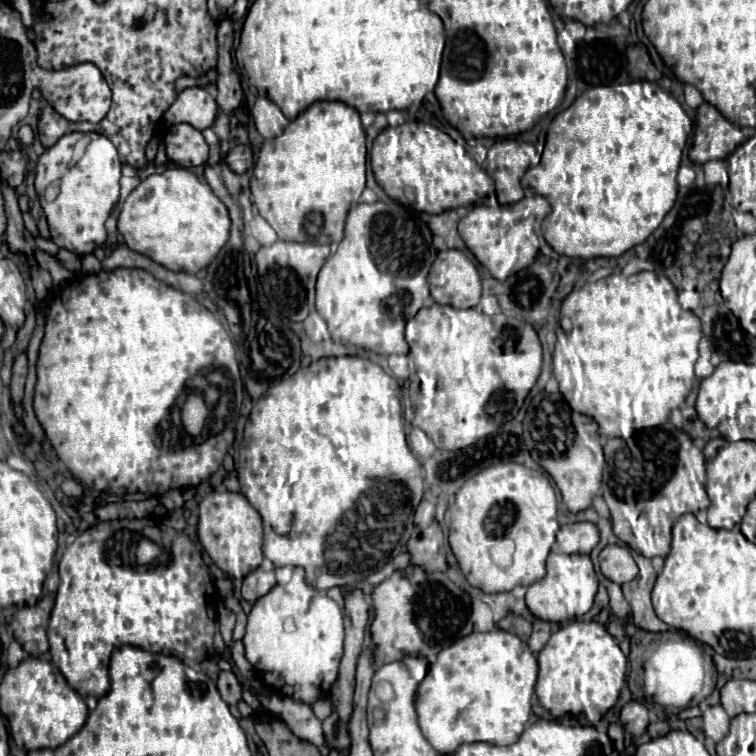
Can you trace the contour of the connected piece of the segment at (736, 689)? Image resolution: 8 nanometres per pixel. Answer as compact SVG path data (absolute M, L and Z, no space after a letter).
M730 679L720 689L720 697L722 697L722 707L726 709L726 713L730 717L736 717L736 713L742 713L742 689L740 689L740 681Z

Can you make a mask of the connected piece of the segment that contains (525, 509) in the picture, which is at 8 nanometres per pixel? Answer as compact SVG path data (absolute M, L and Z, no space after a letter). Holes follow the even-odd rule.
M498 463L488 465L488 469L482 469L476 477L468 477L468 481L458 489L450 523L450 547L470 585L484 593L500 593L512 591L516 585L528 587L546 575L546 557L556 541L558 529L556 493L550 479L542 471L528 469L520 463ZM500 501L510 501L518 509L518 539L514 539L516 549L512 565L506 569L490 557L490 535L484 529L490 507Z

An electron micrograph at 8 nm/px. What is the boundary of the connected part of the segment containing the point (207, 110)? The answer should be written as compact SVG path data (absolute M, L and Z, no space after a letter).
M190 87L184 89L176 101L168 107L164 113L166 125L178 125L188 123L198 131L204 131L206 127L212 127L216 121L218 105L214 97L204 87Z

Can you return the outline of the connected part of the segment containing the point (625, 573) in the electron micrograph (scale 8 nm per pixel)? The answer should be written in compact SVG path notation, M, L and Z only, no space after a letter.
M606 545L600 553L600 571L606 579L622 585L636 577L638 567L628 549L620 545Z

